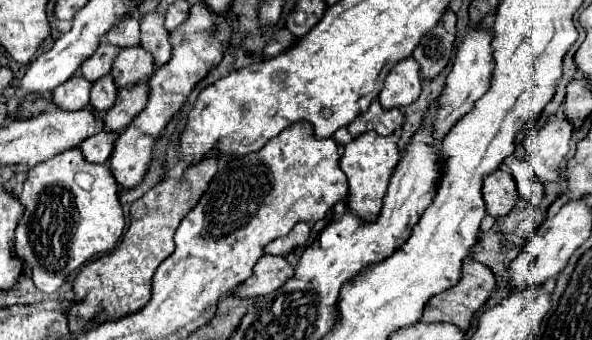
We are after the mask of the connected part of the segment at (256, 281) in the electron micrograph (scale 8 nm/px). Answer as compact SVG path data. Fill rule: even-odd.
M265 254L257 264L253 276L241 284L235 294L241 298L253 298L253 296L267 296L281 288L287 278L293 276L293 264L289 264L283 256L269 256Z

